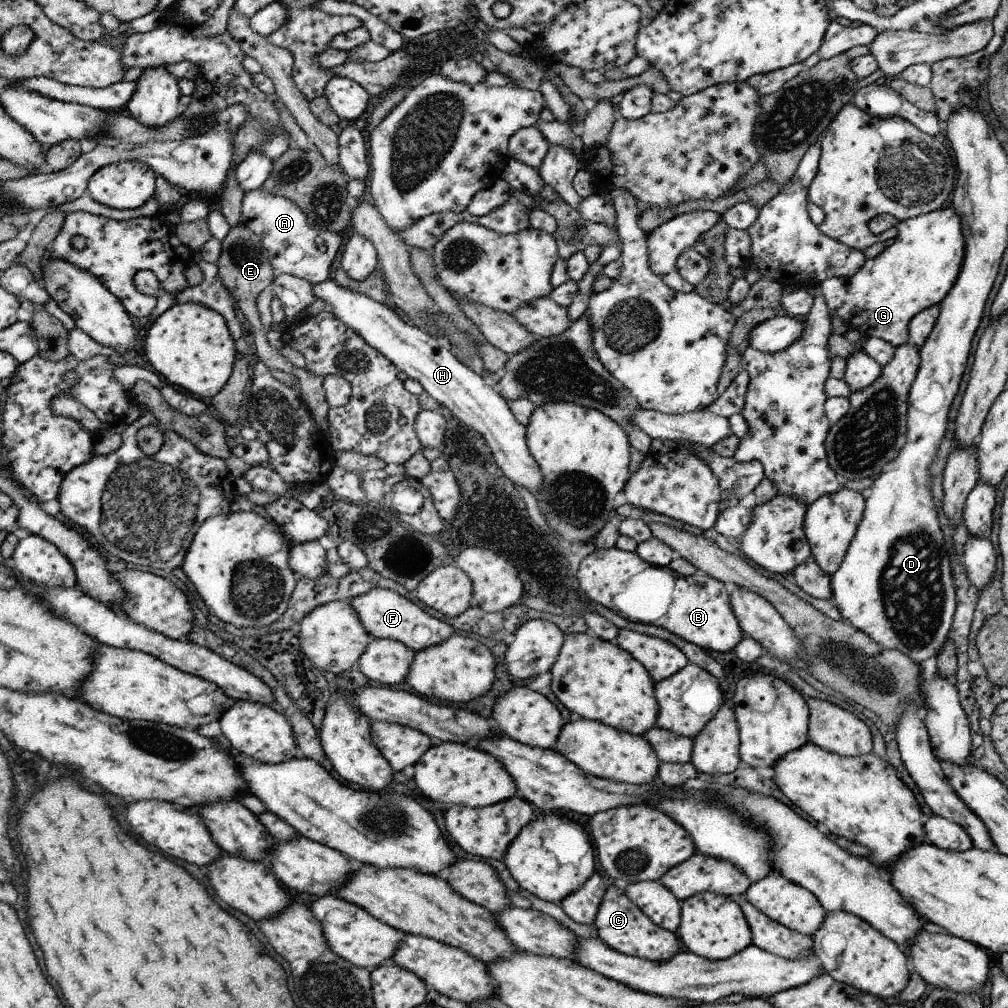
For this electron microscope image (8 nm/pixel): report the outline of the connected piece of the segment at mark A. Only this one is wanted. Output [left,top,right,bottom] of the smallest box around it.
[241,187,342,284]

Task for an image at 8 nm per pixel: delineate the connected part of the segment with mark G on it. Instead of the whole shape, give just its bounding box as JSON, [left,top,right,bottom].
[818,207,964,347]

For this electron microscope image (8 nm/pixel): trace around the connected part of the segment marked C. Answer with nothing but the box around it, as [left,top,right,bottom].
[593,883,680,962]

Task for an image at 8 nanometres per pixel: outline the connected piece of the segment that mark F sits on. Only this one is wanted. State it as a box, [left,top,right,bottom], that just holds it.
[347,587,454,652]

